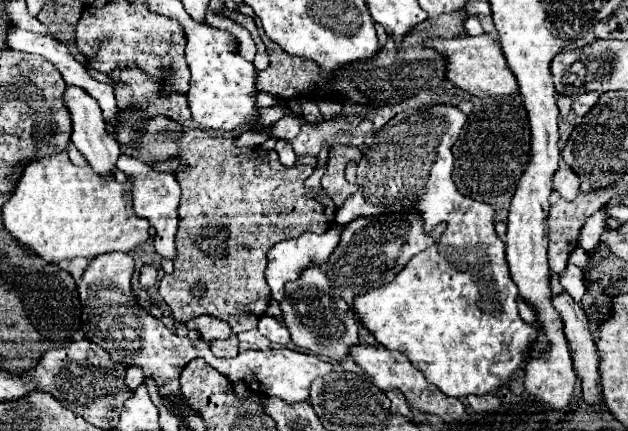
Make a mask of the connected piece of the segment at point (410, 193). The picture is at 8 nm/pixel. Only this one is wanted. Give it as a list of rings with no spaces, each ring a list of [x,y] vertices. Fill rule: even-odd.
[[[436,104],[436,106],[396,114],[390,122],[386,122],[380,130],[376,130],[364,140],[364,150],[362,150],[362,160],[358,164],[358,180],[356,180],[360,188],[344,202],[344,208],[336,212],[334,218],[336,224],[324,234],[306,232],[296,240],[284,240],[276,244],[268,252],[268,268],[266,268],[266,282],[272,290],[272,298],[284,300],[284,284],[296,280],[304,268],[310,268],[312,264],[318,266],[328,262],[328,256],[336,250],[336,244],[340,242],[342,228],[358,216],[392,212],[392,208],[416,208],[422,214],[424,224],[446,222],[448,228],[434,244],[434,248],[416,254],[404,266],[400,276],[396,276],[390,284],[359,295],[354,300],[354,310],[356,316],[360,316],[360,322],[376,336],[376,340],[384,348],[406,354],[408,360],[426,376],[430,384],[438,386],[444,394],[454,398],[462,398],[470,394],[486,396],[496,392],[506,380],[510,380],[516,374],[516,370],[520,370],[530,360],[532,344],[542,332],[538,324],[526,324],[518,314],[518,306],[516,306],[518,288],[508,274],[506,244],[498,238],[494,230],[494,208],[490,204],[460,194],[452,180],[452,168],[454,168],[452,144],[456,142],[462,124],[466,124],[466,114],[460,112],[456,106],[448,106],[448,104]]]

